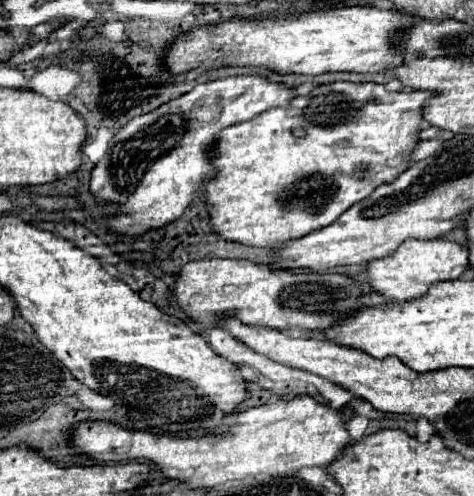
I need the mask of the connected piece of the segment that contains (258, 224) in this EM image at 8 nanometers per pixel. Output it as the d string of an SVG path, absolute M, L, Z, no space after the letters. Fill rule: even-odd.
M337 81L337 83L329 83L329 85L321 85L317 89L313 89L311 93L297 97L291 103L293 113L289 113L289 107L275 107L269 109L261 115L257 115L251 121L243 121L237 123L225 131L221 131L221 137L217 139L217 145L213 149L213 163L219 169L219 175L207 185L207 193L205 193L205 201L209 203L209 213L211 213L211 223L213 223L213 231L219 233L223 239L227 241L237 241L237 243L245 243L245 245L255 245L255 247L281 247L287 245L289 241L301 239L317 229L323 229L325 225L331 225L341 213L345 213L351 205L355 205L357 201L363 201L365 197L369 197L369 193L373 193L375 187L383 185L383 183L391 183L393 179L397 179L405 169L411 167L411 155L415 151L415 147L421 143L421 123L423 123L423 103L433 99L437 93L433 91L387 91L385 85L381 83L347 83L347 81ZM299 125L303 129L301 137L295 137L293 127Z

